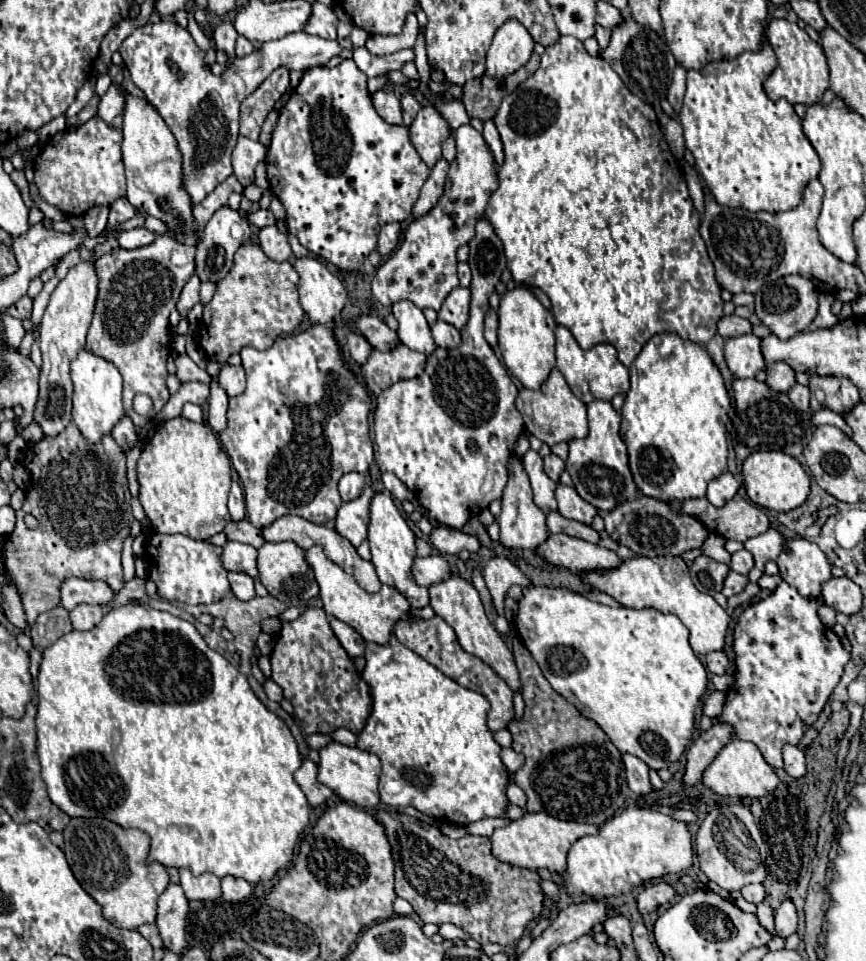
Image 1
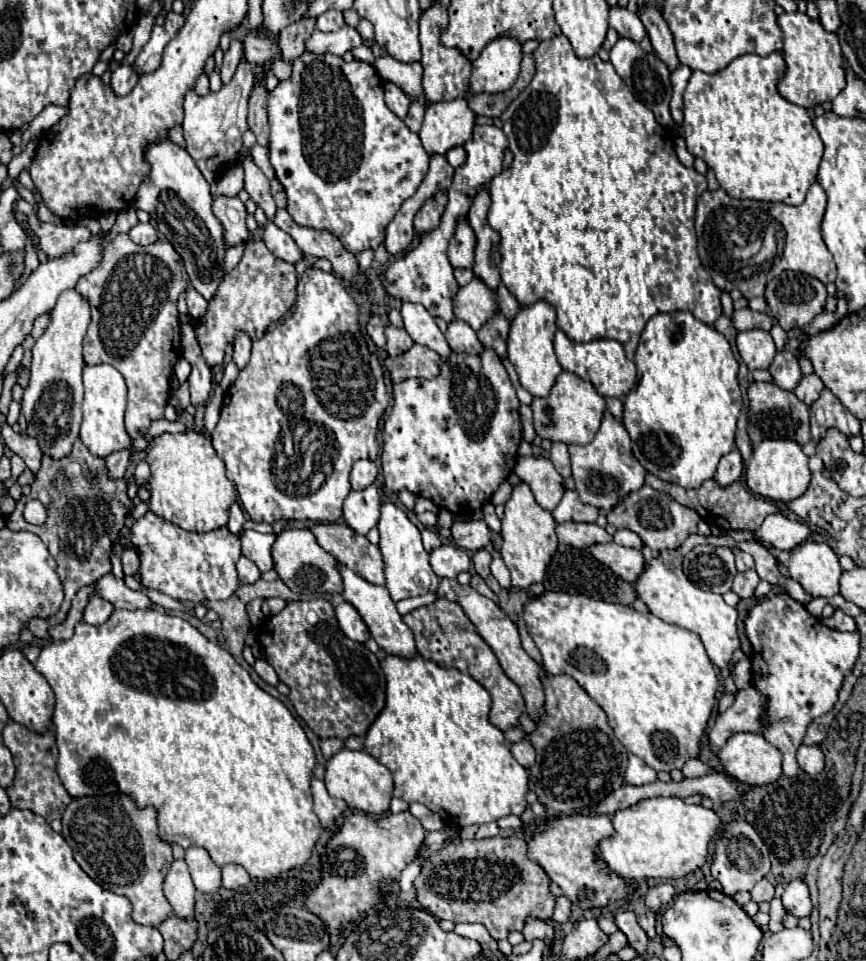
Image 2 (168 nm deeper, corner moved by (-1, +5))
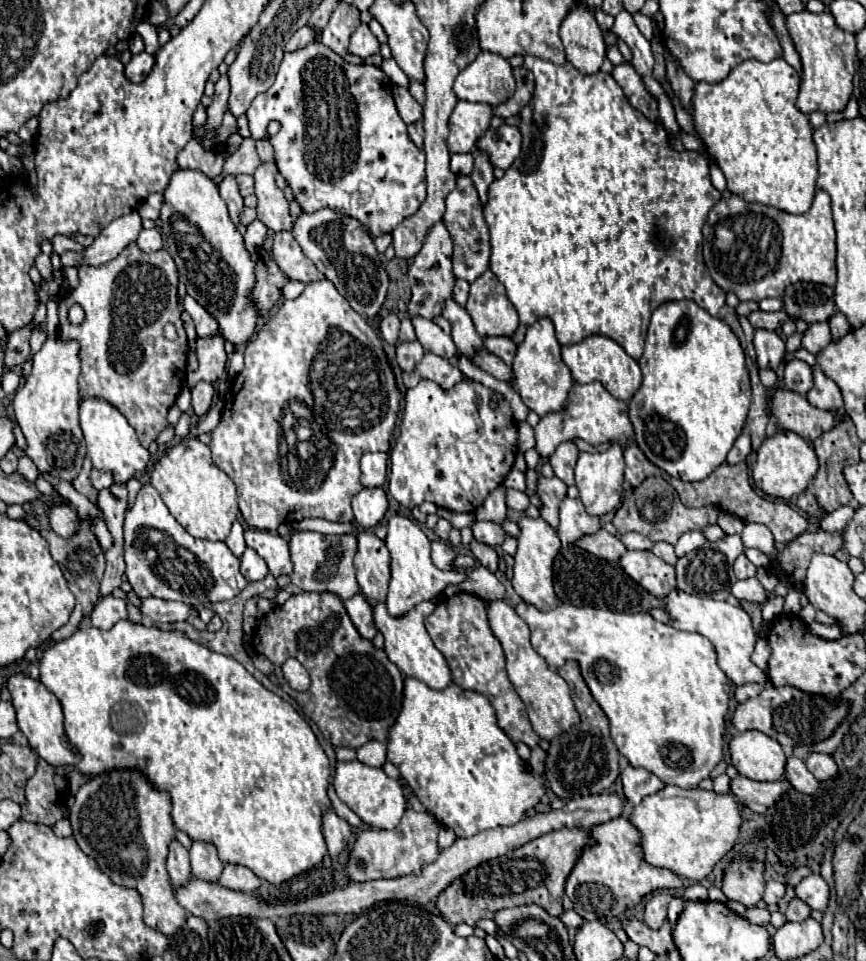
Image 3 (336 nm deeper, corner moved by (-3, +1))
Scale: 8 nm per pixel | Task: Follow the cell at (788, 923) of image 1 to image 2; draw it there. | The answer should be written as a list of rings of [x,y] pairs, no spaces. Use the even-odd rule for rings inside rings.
[[[794,879],[782,893],[782,903],[788,913],[794,913],[796,917],[806,917],[812,913],[812,899],[810,889],[804,879]]]

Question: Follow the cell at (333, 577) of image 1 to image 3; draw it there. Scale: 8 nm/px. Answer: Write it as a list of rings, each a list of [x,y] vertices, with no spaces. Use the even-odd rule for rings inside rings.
[[[378,601],[378,603],[372,603],[372,613],[374,613],[376,629],[384,635],[384,651],[386,651],[388,659],[404,675],[416,677],[432,689],[444,689],[452,683],[450,669],[448,669],[444,655],[434,647],[430,635],[426,633],[426,627],[424,627],[424,617],[430,615],[434,611],[434,607],[436,605],[432,601],[422,601],[420,605],[416,605],[416,609],[410,609],[404,617],[392,617],[386,609],[386,603]]]

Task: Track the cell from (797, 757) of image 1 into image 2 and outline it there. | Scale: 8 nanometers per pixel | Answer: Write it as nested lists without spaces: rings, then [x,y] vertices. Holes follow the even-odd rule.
[[[800,745],[796,759],[800,769],[810,775],[818,775],[824,769],[824,753],[816,745]]]

